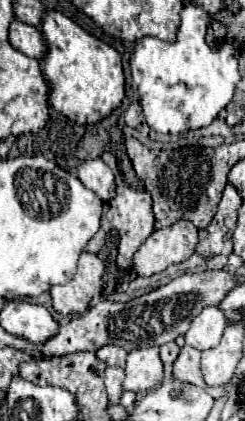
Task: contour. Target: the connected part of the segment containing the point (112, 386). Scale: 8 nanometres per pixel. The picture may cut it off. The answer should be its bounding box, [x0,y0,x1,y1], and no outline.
[106,368,124,404]

